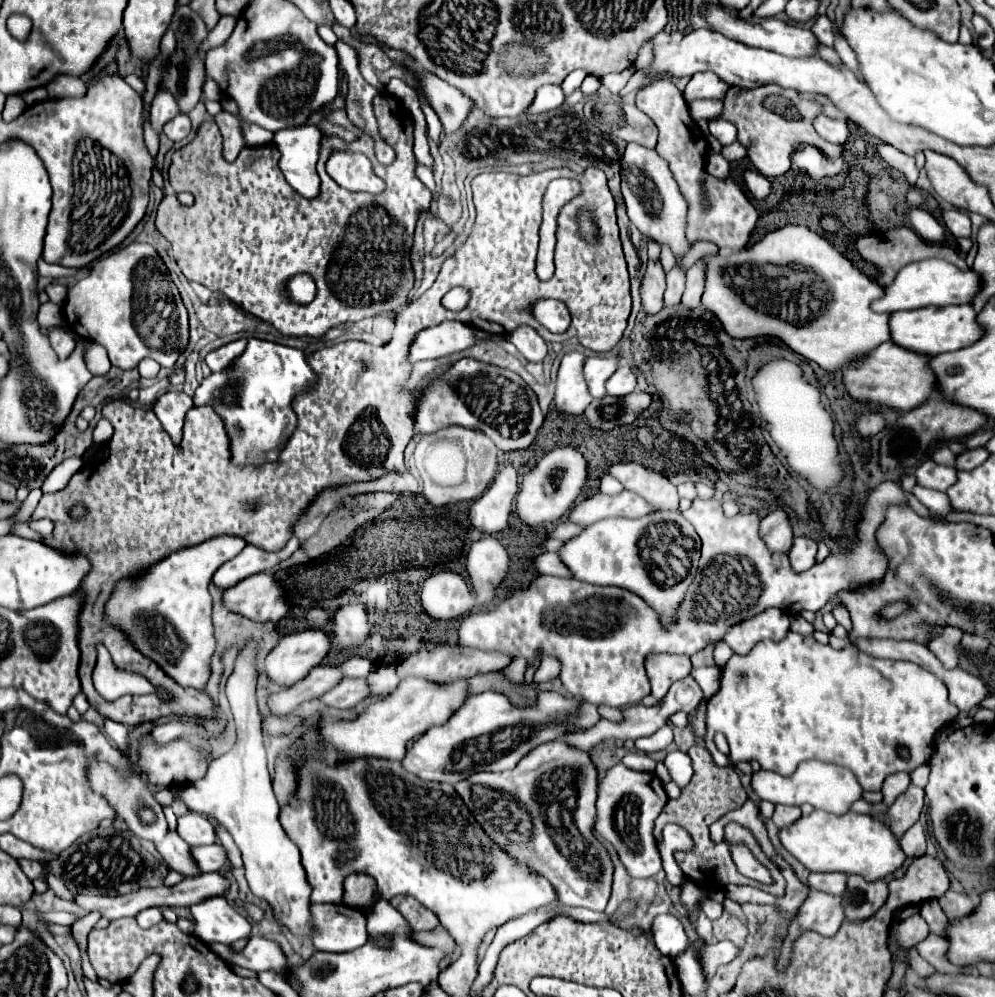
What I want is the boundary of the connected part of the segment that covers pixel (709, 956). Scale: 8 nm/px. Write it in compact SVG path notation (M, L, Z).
M704 942L704 972L708 972L708 980L712 980L718 966L728 964L736 956L736 952L738 950L730 942L718 942L718 944Z

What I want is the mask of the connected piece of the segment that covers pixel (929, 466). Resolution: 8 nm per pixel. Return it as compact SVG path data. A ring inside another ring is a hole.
M934 460L922 462L916 468L914 474L916 474L918 486L932 488L932 490L940 490L940 492L946 492L956 482L956 468L936 464Z

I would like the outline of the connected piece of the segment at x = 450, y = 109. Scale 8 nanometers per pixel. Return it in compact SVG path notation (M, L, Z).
M414 62L404 64L402 72L406 84L418 88L426 96L446 134L456 132L466 122L466 116L470 116L470 112L476 108L474 100L460 92L460 88L440 80L438 76L432 76L432 72L422 72L422 68L418 68Z

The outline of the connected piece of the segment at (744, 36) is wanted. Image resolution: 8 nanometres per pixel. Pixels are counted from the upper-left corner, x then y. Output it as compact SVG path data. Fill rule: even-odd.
M702 6L702 14L706 18L706 22L722 32L724 36L732 38L732 40L738 40L738 42L744 42L748 46L756 46L756 48L764 48L764 50L772 50L772 52L778 52L778 54L786 54L786 56L814 56L818 54L818 40L816 36L812 36L810 30L806 28L798 28L798 26L792 26L792 24L786 24L782 20L776 20L776 18L770 18L770 20L762 20L758 24L752 24L752 22L746 22L742 18L736 18L732 16L730 12L726 12L722 6Z

